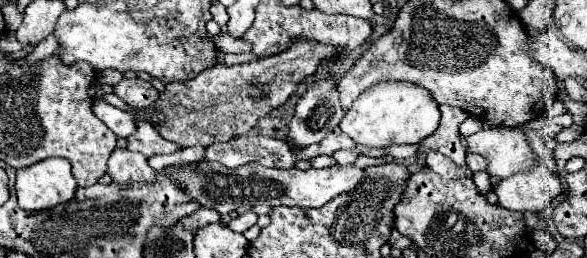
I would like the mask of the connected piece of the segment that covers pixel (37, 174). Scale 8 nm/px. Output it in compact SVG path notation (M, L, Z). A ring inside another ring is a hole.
M62 158L40 160L38 164L26 166L16 174L16 198L18 206L24 210L46 210L54 208L56 204L70 202L74 198L74 190L76 190L76 180L70 172L70 162Z

